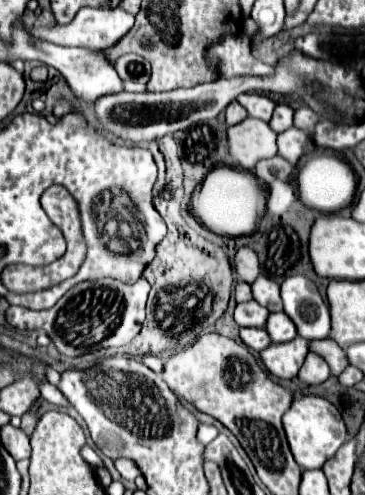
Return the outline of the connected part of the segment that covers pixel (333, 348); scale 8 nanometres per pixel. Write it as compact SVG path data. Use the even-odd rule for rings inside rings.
M332 338L310 342L310 352L320 354L328 362L332 376L338 376L348 366L348 360L344 358L344 350L336 342L332 342Z

